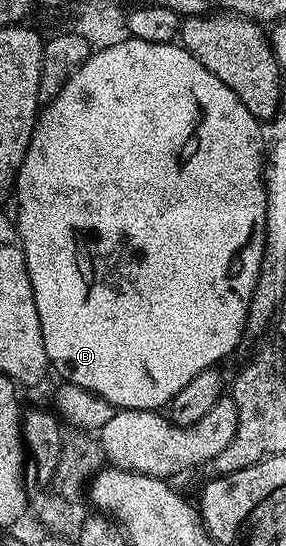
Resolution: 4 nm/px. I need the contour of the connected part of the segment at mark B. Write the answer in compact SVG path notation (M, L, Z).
M128 39L122 44L112 45L111 48L95 50L82 62L68 77L68 81L56 93L56 97L39 110L38 120L32 133L32 141L28 145L28 153L24 153L24 161L20 165L20 173L16 184L16 203L18 199L18 215L16 224L19 239L23 245L24 261L27 263L28 277L31 279L32 293L35 295L36 310L39 314L40 328L44 337L44 348L47 349L49 366L58 370L59 380L82 386L98 395L104 401L111 404L115 409L123 411L158 411L165 408L204 369L221 364L221 359L226 359L238 347L242 335L247 334L246 322L248 321L248 305L252 301L252 293L256 289L256 277L260 277L260 261L264 257L264 241L266 240L266 180L264 178L264 151L262 155L262 127L263 124L248 109L244 109L244 101L216 77L216 73L208 73L196 57L177 42L153 43L152 41L140 41Z

